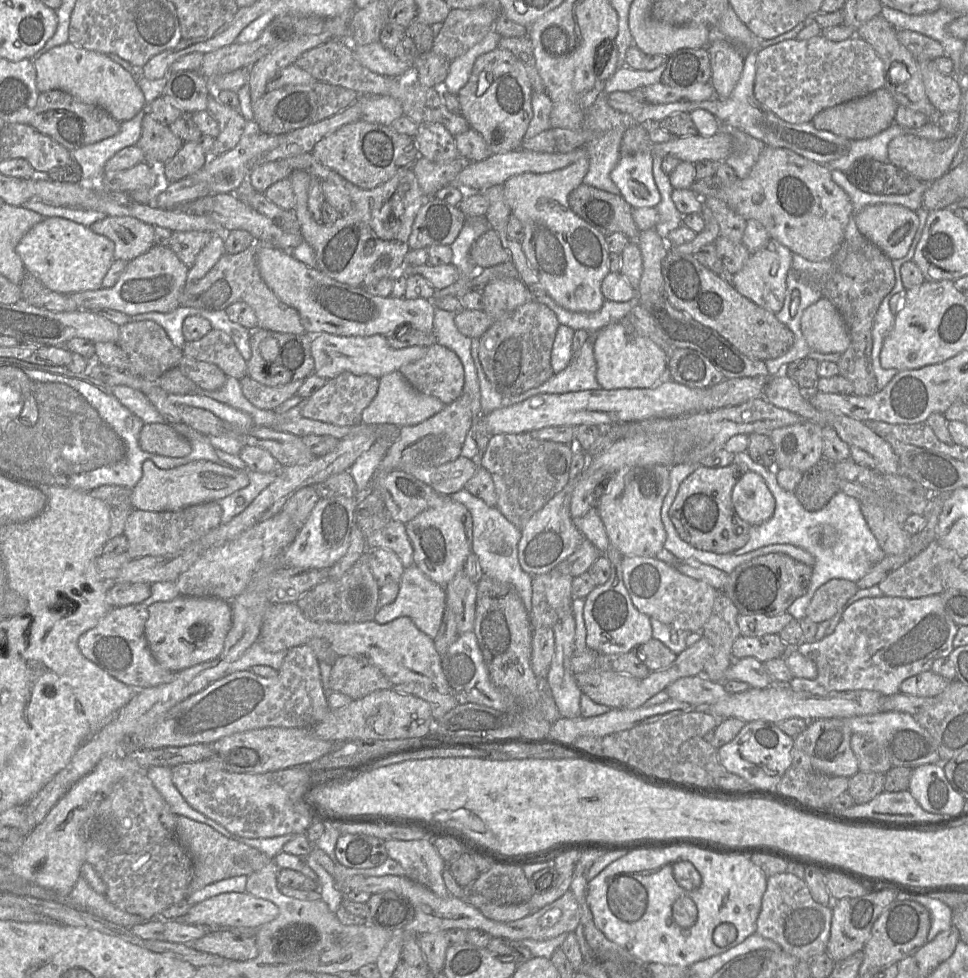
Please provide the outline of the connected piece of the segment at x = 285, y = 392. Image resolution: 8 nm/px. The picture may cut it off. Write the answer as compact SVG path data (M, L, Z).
M248 375L240 379L243 395L255 407L263 410L274 410L279 404L297 394L305 379L284 384L281 386L266 386Z

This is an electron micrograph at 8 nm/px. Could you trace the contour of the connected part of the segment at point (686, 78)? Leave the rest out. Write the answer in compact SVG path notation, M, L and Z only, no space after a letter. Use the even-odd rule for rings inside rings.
M683 48L669 56L661 82L673 88L684 88L711 82L711 78L711 60L707 48Z

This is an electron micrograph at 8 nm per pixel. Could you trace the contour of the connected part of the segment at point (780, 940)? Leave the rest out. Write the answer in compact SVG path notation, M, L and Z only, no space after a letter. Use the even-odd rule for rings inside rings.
M784 872L767 878L761 911L757 918L756 934L772 940L792 956L810 961L826 951L831 919L831 906L814 901L804 879Z

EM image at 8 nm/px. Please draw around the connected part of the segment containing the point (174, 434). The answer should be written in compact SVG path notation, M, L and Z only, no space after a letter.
M145 423L138 442L142 450L166 457L184 457L192 450L190 442L170 423Z

